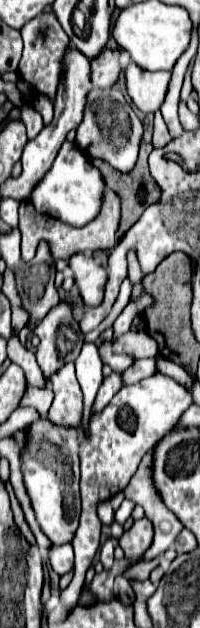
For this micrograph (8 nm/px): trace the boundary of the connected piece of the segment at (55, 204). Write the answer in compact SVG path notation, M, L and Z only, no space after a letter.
M65 142L57 152L47 174L31 190L29 200L41 214L47 214L71 226L85 226L99 214L103 190L105 190L105 180L101 172L83 156L81 150L77 150L77 146Z

